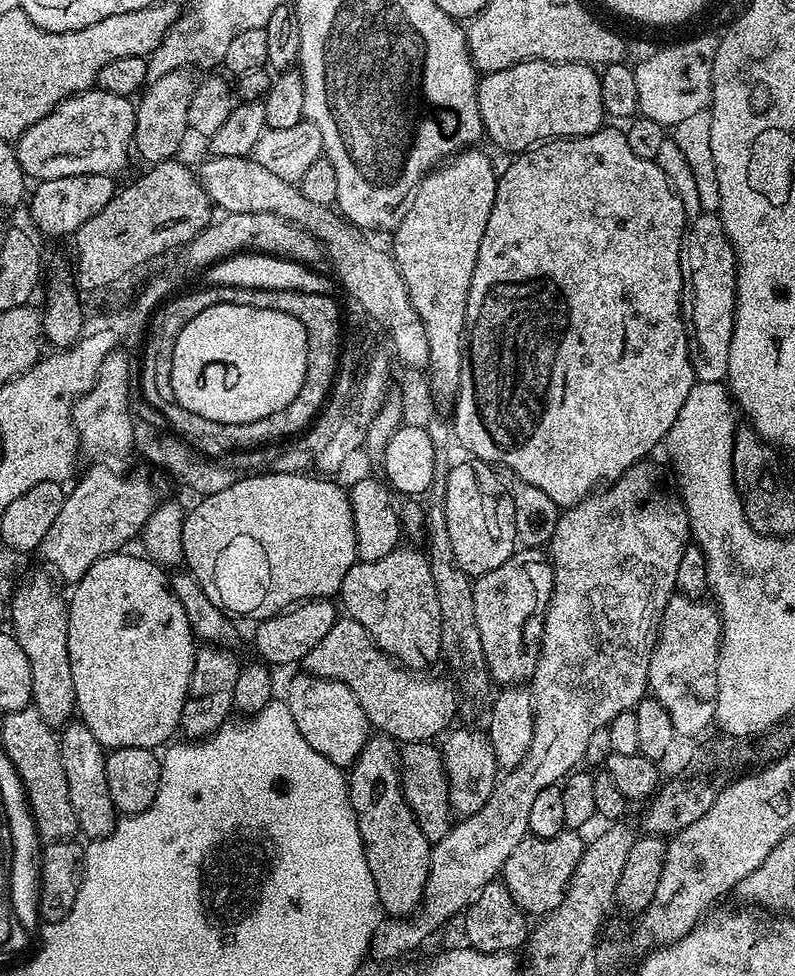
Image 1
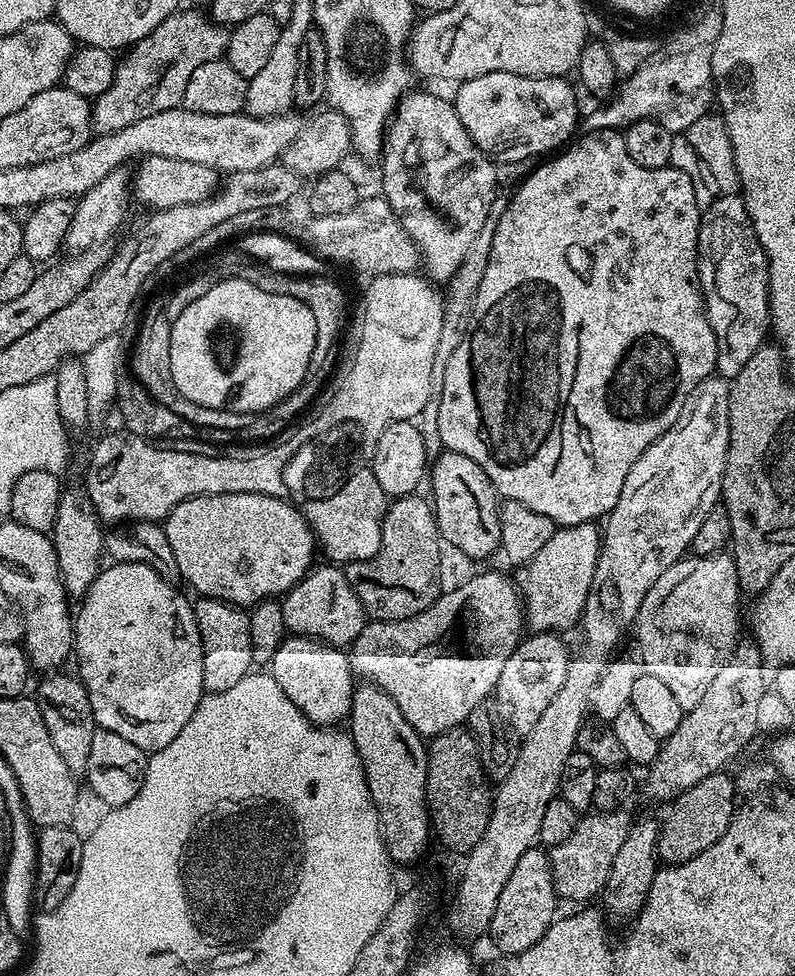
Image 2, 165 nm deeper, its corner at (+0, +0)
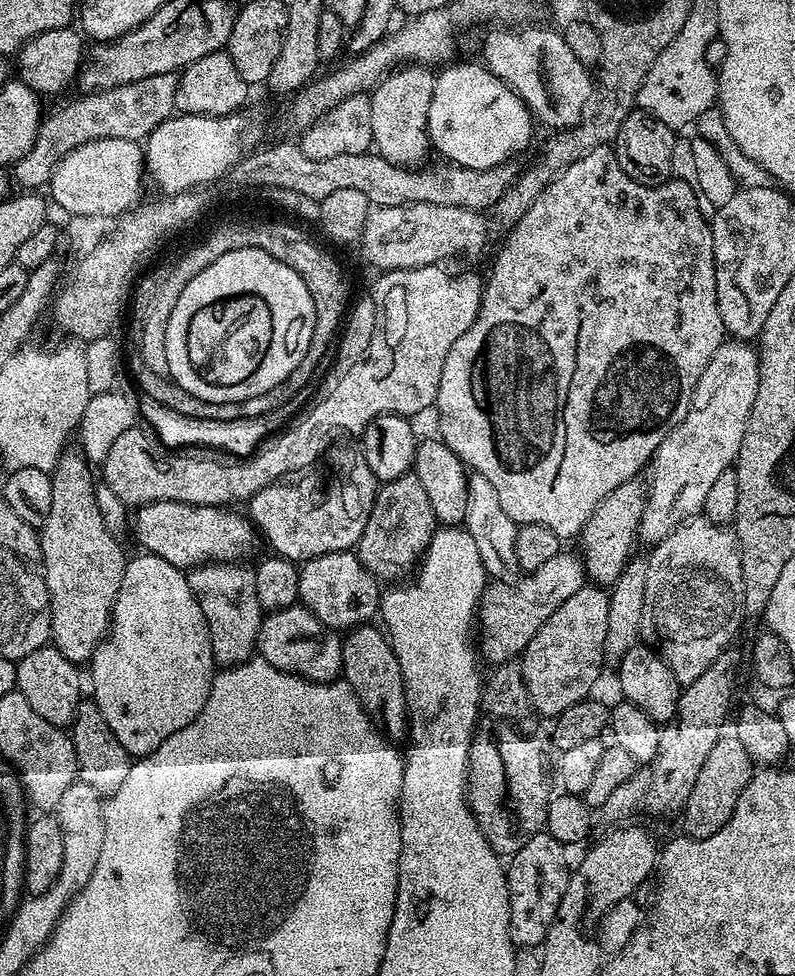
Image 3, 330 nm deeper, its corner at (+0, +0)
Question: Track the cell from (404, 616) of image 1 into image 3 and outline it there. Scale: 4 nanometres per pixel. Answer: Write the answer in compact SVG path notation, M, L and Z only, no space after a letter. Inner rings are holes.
M407 472L393 480L383 481L377 487L370 518L366 518L366 530L362 530L362 538L354 551L359 556L362 566L366 566L366 570L371 576L376 577L377 581L400 582L417 567L418 561L422 553L427 550L428 544L432 541L432 534L437 527L438 521L430 506L430 498L426 498L426 490L422 490L422 482L415 472Z

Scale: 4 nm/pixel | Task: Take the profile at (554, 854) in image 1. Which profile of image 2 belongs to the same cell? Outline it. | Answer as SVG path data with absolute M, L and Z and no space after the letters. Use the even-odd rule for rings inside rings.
M617 810L615 812L598 812L593 811L591 814L584 814L577 819L576 829L574 830L574 834L570 834L570 838L566 838L566 842L562 842L561 844L551 845L550 851L548 852L548 861L550 862L550 866L552 867L552 881L554 882L554 886L556 887L556 895L559 897L561 901L564 900L584 900L580 902L588 902L591 896L599 897L601 893L604 891L604 883L606 882L606 878L610 874L610 865L614 863L614 854L618 854L618 849L622 846L622 842L626 842L626 838L628 837L628 829L630 827L630 819L628 820L628 816L624 813L624 810Z

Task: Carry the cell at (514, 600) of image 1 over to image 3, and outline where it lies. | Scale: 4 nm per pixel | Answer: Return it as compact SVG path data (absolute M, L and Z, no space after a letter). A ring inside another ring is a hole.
M639 476L627 480L612 490L587 520L580 535L580 548L584 553L585 573L593 583L608 588L619 578L631 557L630 548L636 542L646 500L645 479Z

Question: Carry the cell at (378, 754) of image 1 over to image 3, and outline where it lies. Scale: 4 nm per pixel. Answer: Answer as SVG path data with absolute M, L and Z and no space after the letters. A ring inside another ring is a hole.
M371 623L361 624L343 637L342 678L351 686L365 712L382 729L383 735L392 742L403 741L408 730L408 707L402 666L398 666L398 658L387 635L379 627L372 627Z

